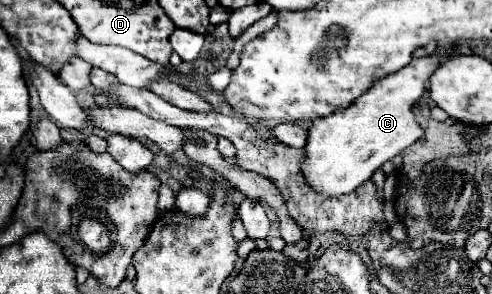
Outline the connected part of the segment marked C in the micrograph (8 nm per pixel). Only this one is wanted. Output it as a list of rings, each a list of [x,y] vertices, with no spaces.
[[[450,55],[412,59],[394,75],[378,79],[346,109],[336,109],[336,113],[328,117],[314,119],[304,147],[306,159],[302,159],[306,183],[324,197],[348,195],[362,183],[370,181],[374,171],[380,169],[384,161],[390,161],[406,147],[416,143],[424,135],[424,129],[416,123],[412,107],[426,91],[430,75],[446,59],[450,59]]]

